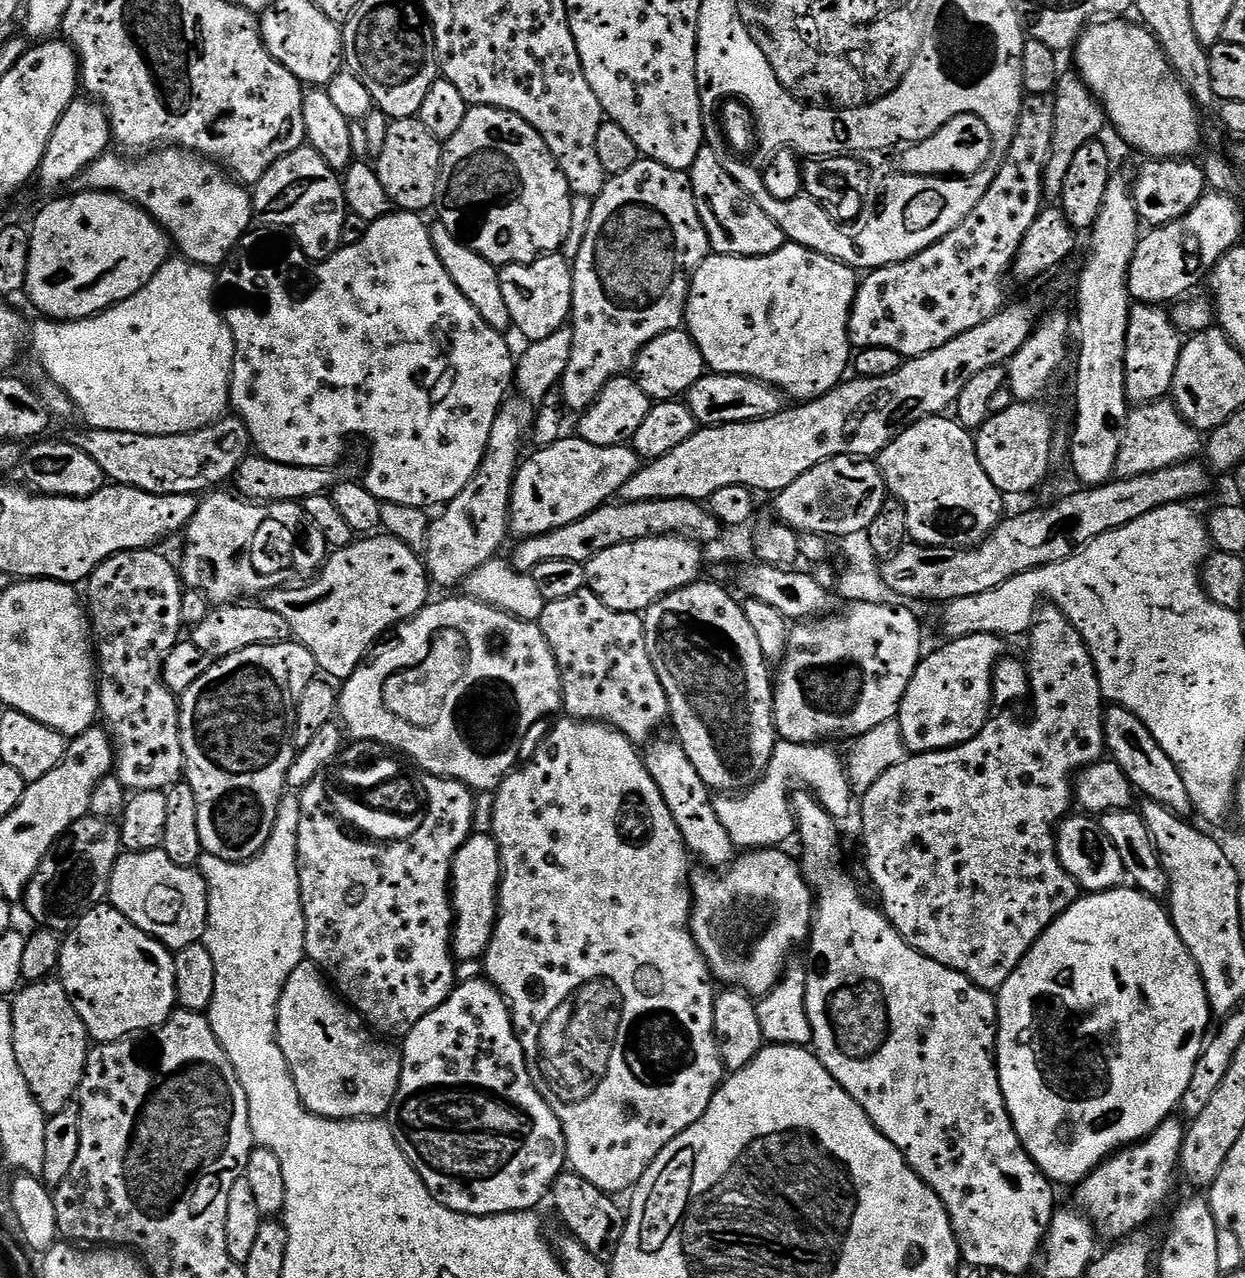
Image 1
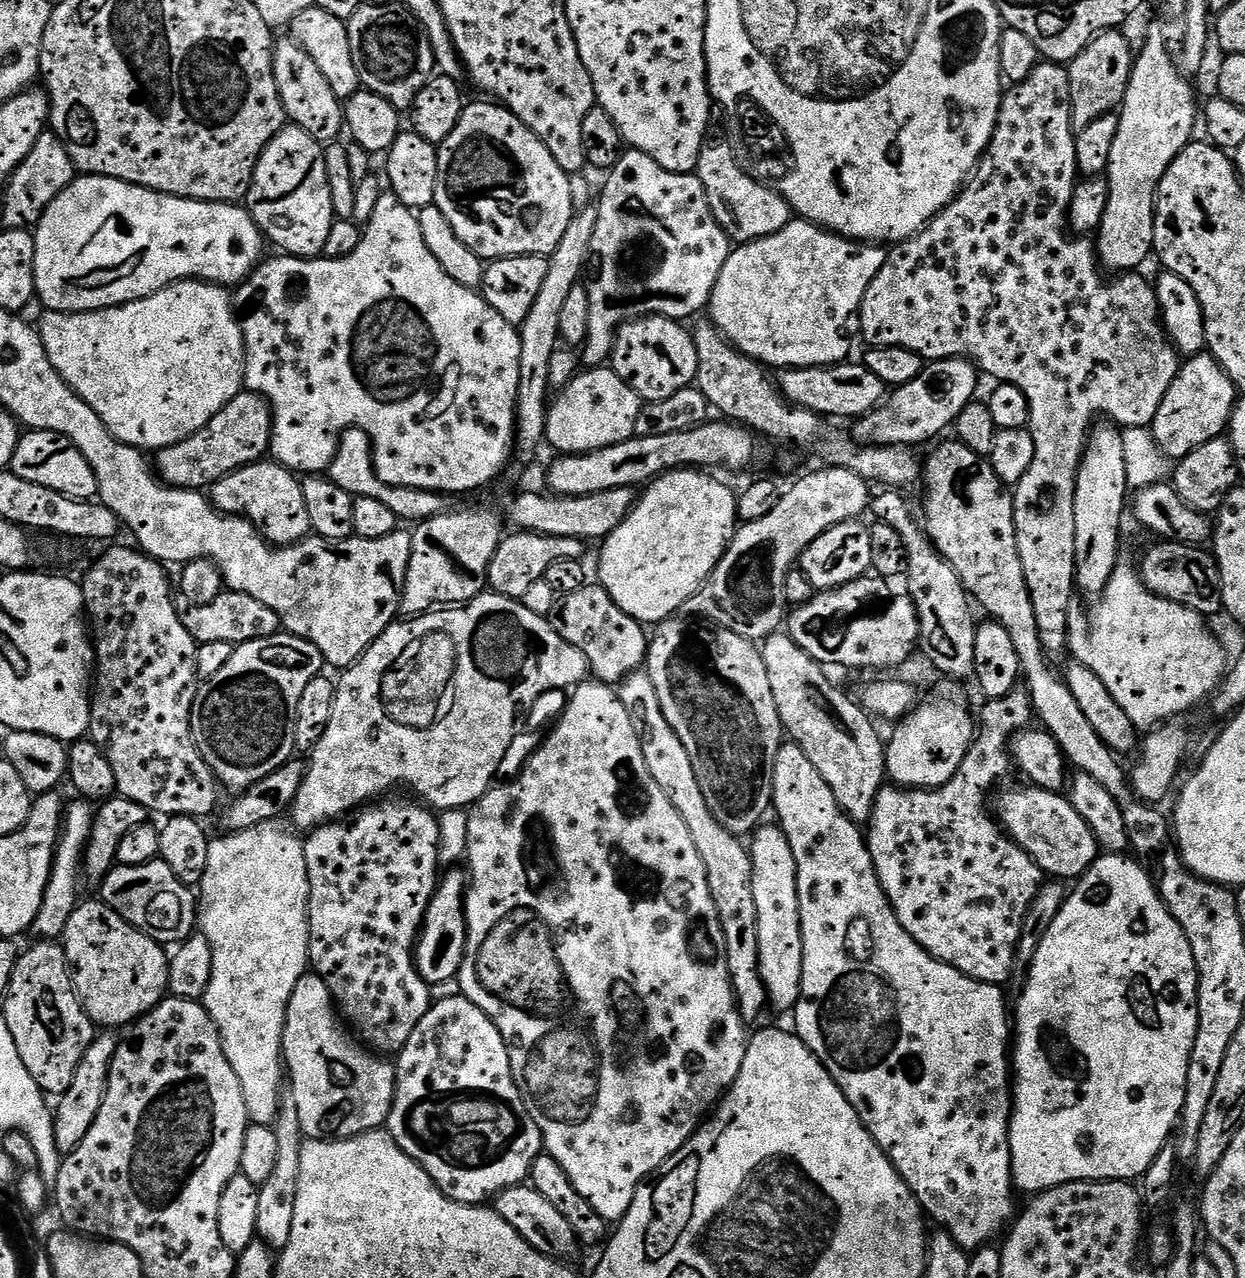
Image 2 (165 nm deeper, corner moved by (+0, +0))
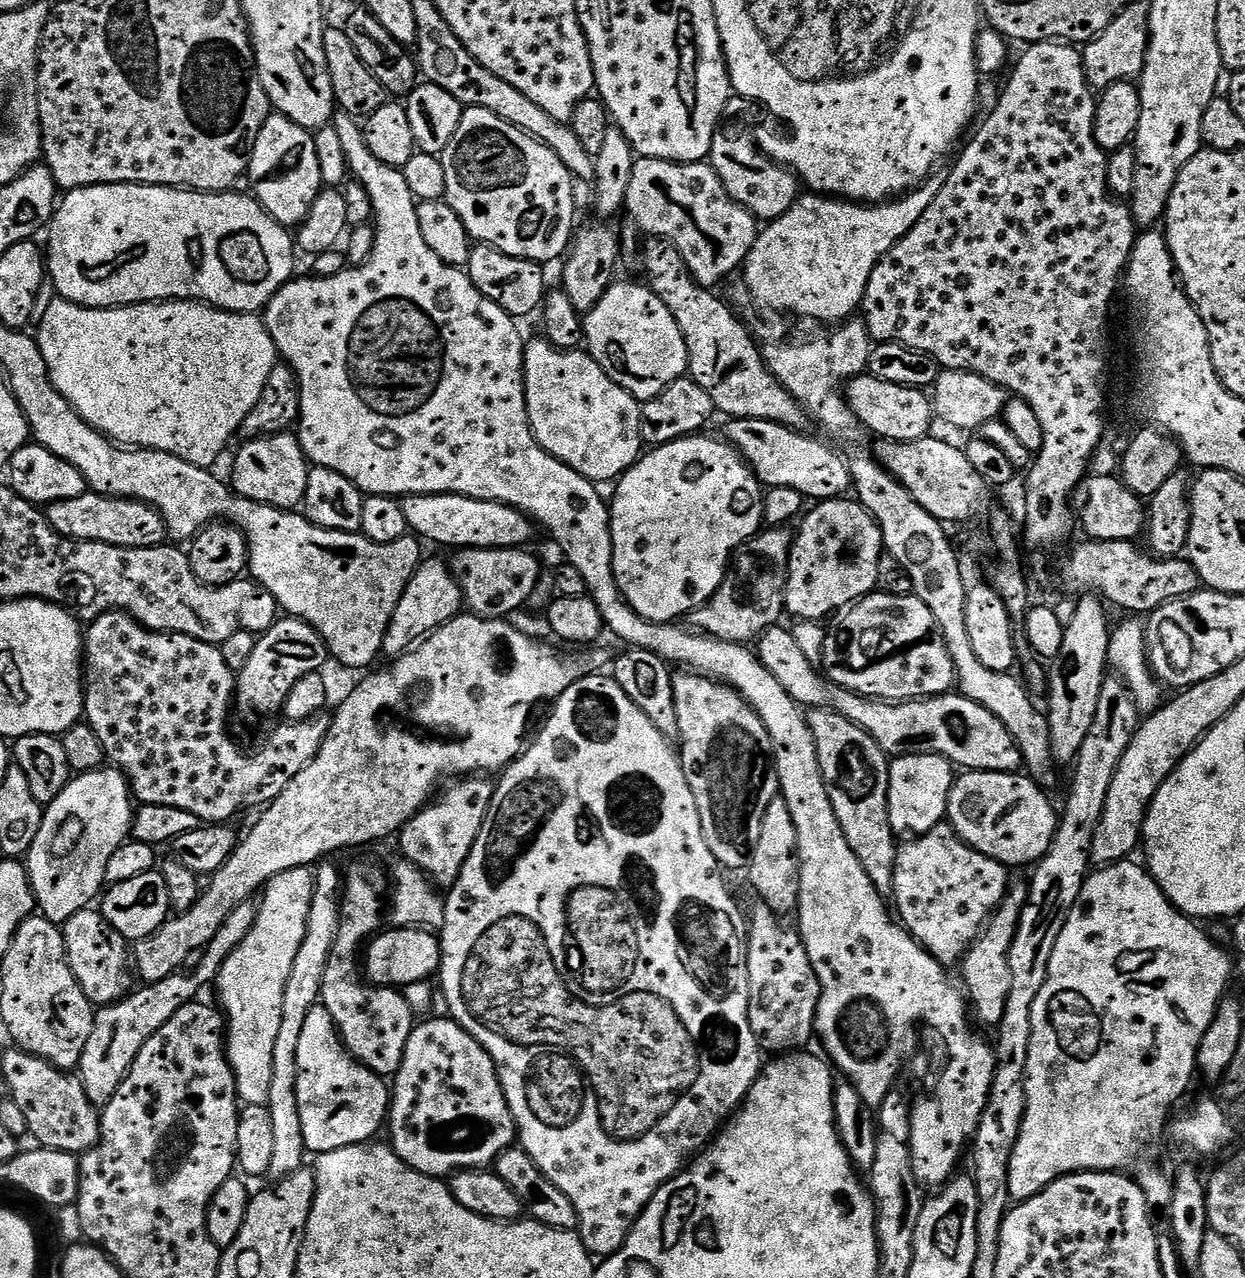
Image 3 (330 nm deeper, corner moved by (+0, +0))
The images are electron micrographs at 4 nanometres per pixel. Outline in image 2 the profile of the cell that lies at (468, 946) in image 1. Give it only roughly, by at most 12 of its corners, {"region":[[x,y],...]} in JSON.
{"region":[[445,871],[416,941],[430,986],[455,981],[466,954],[469,877]]}

